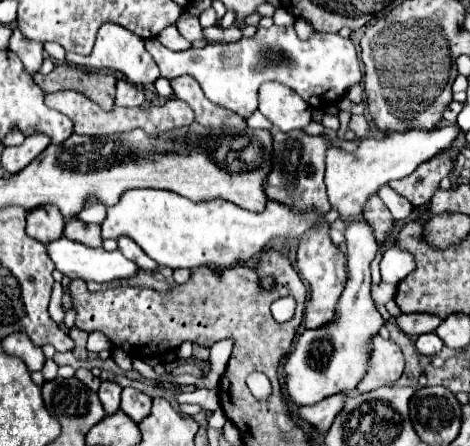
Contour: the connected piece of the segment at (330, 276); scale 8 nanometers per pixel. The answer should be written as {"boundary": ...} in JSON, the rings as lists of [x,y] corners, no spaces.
{"boundary":[[[328,224],[322,226],[318,232],[314,232],[308,240],[298,240],[298,254],[296,254],[296,266],[302,274],[302,278],[310,284],[310,300],[306,304],[306,316],[304,324],[306,328],[324,326],[334,316],[334,304],[344,290],[346,284],[346,256],[332,244],[328,236]]]}

